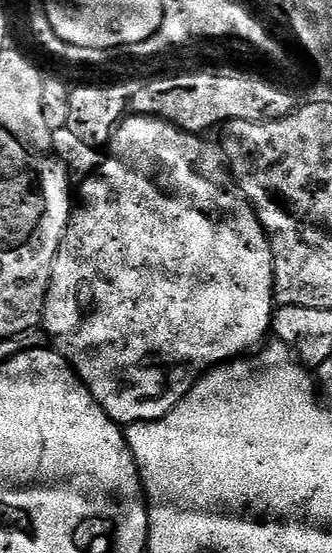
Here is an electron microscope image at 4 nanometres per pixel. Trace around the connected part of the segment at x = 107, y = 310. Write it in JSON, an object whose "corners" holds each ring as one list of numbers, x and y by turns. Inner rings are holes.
{"corners":[[124,117,111,136,111,154,108,157,106,154,100,160,95,174,78,186,77,204,53,263,51,286,43,308,42,328,55,352,60,353,84,381,93,399,97,399,99,406,123,427,138,421,160,421,166,413,173,411,173,407,177,407,180,399,198,383,204,371,258,350,271,333,271,314,277,308,271,241,257,219,255,208,239,190,222,148,207,139,198,133,187,133,169,121,162,121,160,117]]}

